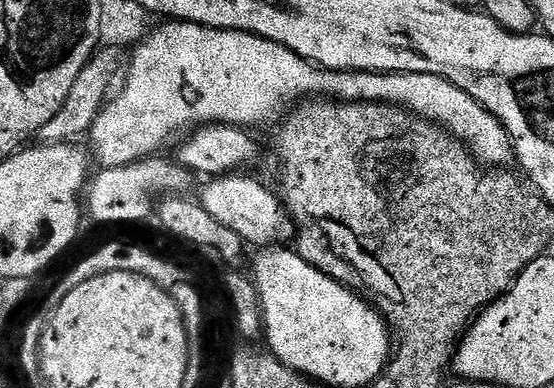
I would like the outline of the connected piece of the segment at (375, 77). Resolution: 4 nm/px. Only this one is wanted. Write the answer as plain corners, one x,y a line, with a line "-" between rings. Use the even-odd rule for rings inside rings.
170,20
161,24
162,26
156,29
153,27
135,45
124,88
107,101
91,126
89,138
91,137
90,142
94,145
92,154
99,167
130,165
157,155
165,151
162,149
173,140
174,134
188,129
189,126
199,128
207,123
226,123
239,128
273,127
287,113
288,108
293,107
303,96
329,96
334,100
348,102
389,104
442,127
454,135
479,163
487,167
502,168
507,165
506,161
511,161
510,135
498,118
489,114
475,98
468,96
468,92
456,88
446,78
435,74
323,70
313,62
296,56
296,52
243,30
217,30
211,26
199,26
197,22
181,20

